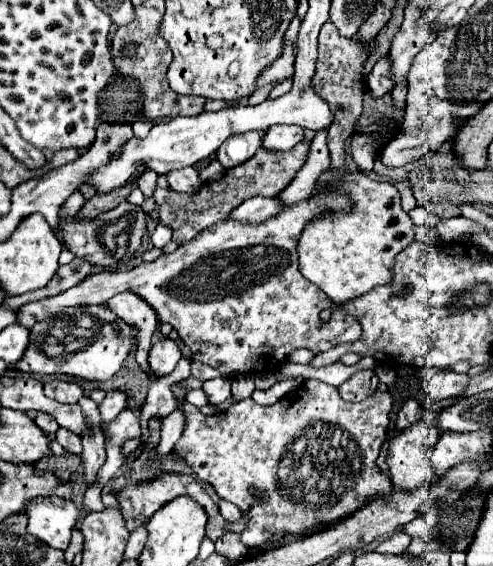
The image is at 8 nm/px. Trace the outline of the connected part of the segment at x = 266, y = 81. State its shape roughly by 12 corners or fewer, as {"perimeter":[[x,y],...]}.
{"perimeter":[[296,17],[282,41],[282,55],[268,65],[256,90],[294,77],[298,33]]}

